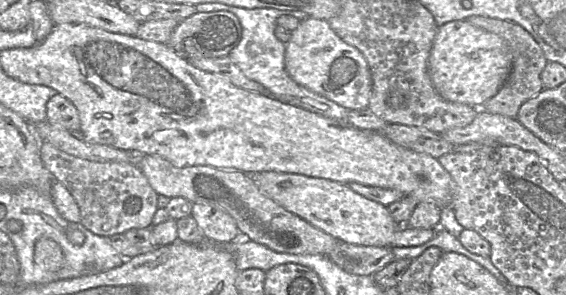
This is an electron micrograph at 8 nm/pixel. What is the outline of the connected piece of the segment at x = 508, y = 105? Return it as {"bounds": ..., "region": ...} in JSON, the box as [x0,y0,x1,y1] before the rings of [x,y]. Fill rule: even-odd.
{"bounds":[465,16,548,118],"region":[[[470,16],[465,20],[504,39],[510,48],[513,58],[512,70],[505,83],[494,96],[486,100],[477,109],[480,108],[488,113],[516,118],[519,107],[544,89],[541,82],[541,73],[548,61],[541,47],[530,33],[516,23],[486,16]]]}

